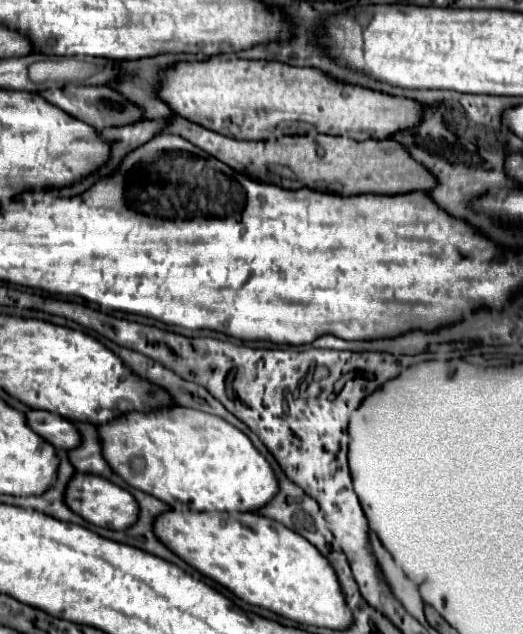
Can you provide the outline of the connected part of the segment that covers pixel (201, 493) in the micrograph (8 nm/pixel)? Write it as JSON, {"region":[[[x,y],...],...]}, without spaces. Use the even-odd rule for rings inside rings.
{"region":[[[176,406],[172,412],[156,412],[156,416],[128,416],[128,420],[120,420],[120,424],[100,428],[100,438],[104,440],[104,456],[108,456],[112,470],[130,486],[156,496],[170,508],[178,508],[178,502],[186,502],[198,512],[258,512],[280,492],[272,466],[254,448],[250,438],[226,420],[206,412]],[[132,458],[144,460],[142,472],[132,468]]]}

